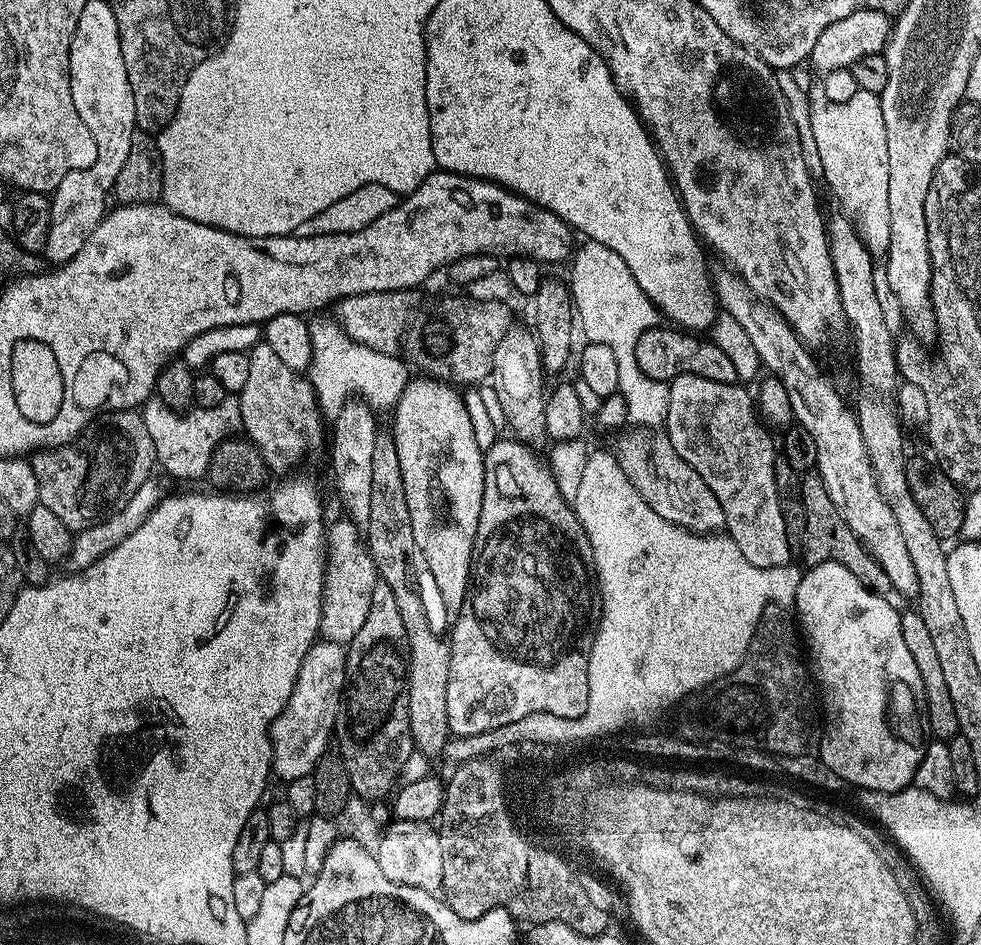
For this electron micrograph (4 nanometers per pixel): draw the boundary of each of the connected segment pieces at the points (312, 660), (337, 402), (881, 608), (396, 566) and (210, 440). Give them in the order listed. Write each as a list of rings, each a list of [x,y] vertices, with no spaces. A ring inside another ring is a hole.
[[[320,638],[302,660],[290,702],[286,702],[282,714],[278,714],[272,724],[272,771],[277,777],[280,775],[282,781],[311,776],[322,754],[329,751],[330,737],[335,733],[344,699],[347,657],[345,645]]]
[[[335,319],[315,320],[308,325],[312,343],[310,379],[321,409],[325,413],[335,414],[350,398],[365,400],[380,414],[387,408],[388,411],[395,409],[410,379],[409,365],[399,355],[388,356],[370,346],[359,344],[357,340],[351,340]]]
[[[838,562],[813,564],[807,571],[800,577],[800,585],[796,591],[794,603],[794,616],[798,621],[799,631],[802,633],[802,640],[806,645],[807,655],[810,657],[811,667],[814,669],[814,680],[818,685],[819,695],[822,697],[822,715],[826,723],[823,725],[823,736],[818,749],[820,760],[826,762],[826,766],[830,766],[835,774],[840,775],[845,785],[857,784],[864,792],[901,792],[903,788],[909,787],[915,781],[918,762],[922,762],[926,740],[920,737],[920,728],[922,732],[921,713],[920,716],[916,713],[918,693],[921,691],[920,675],[918,666],[914,662],[914,654],[910,654],[906,641],[902,638],[900,612],[888,601],[887,595],[871,592],[862,582],[858,582],[858,578],[854,578],[854,574],[850,574],[850,570],[846,570],[846,566],[838,566]]]
[[[388,434],[377,435],[374,442],[374,478],[370,478],[370,518],[366,525],[366,547],[372,556],[379,579],[394,594],[398,601],[398,611],[406,625],[408,635],[408,717],[412,742],[428,756],[436,756],[450,741],[448,719],[446,718],[446,686],[450,678],[450,644],[432,629],[428,621],[428,612],[424,609],[424,600],[416,593],[416,584],[412,581],[412,556],[417,555],[414,542],[414,526],[410,522],[410,506],[406,506],[406,486],[402,486],[402,465],[398,462],[396,441]]]
[[[149,398],[142,405],[146,430],[150,430],[150,442],[154,442],[157,465],[165,468],[180,480],[201,480],[208,474],[210,458],[223,440],[235,437],[242,428],[240,401],[227,398],[214,409],[193,407],[191,410],[177,410],[166,402]]]

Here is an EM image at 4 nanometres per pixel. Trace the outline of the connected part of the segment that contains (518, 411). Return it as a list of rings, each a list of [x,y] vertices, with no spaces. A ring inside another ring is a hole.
[[[513,326],[494,350],[490,385],[505,422],[512,427],[511,435],[529,446],[540,446],[548,435],[544,379],[546,373],[540,361],[540,343],[536,340],[535,331],[531,327]]]

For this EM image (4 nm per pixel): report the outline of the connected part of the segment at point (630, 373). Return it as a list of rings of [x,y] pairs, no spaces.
[[[589,239],[583,243],[581,248],[579,245],[575,249],[570,260],[572,303],[579,331],[580,328],[584,331],[584,338],[589,343],[610,346],[610,350],[614,350],[614,359],[618,362],[619,393],[625,399],[629,421],[639,427],[661,427],[669,413],[669,383],[650,379],[638,366],[635,357],[638,338],[657,323],[658,309],[632,277],[630,266],[626,266],[610,246]]]

